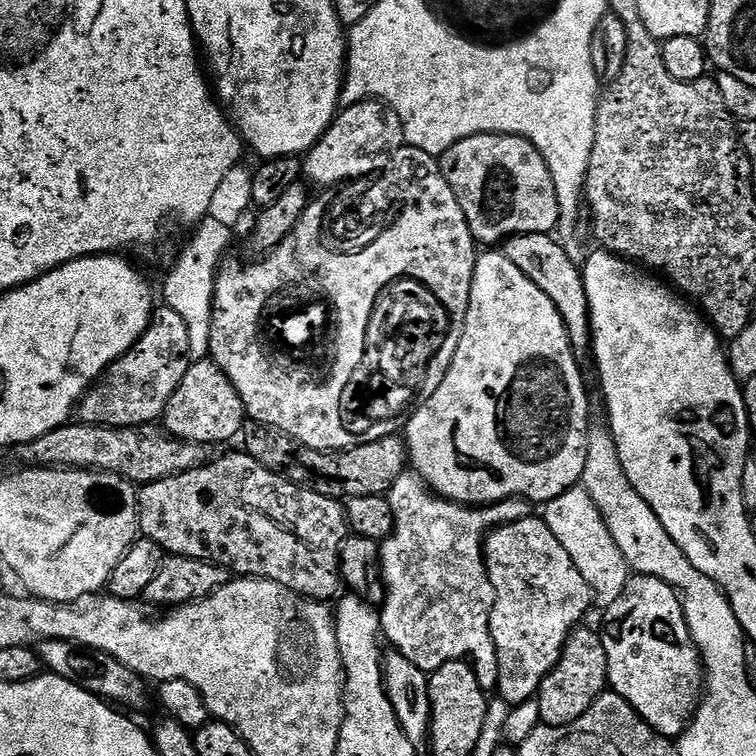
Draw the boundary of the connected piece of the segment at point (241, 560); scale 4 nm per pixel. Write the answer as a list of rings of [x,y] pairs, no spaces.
[[[237,450],[229,456],[220,456],[209,459],[207,464],[186,470],[182,474],[174,474],[170,478],[162,478],[158,482],[150,482],[143,485],[138,492],[138,528],[141,533],[149,536],[147,539],[153,545],[165,548],[165,553],[173,556],[185,556],[195,560],[211,560],[214,564],[220,564],[227,568],[229,573],[236,578],[255,578],[257,580],[269,580],[279,588],[290,590],[299,596],[306,596],[309,600],[332,602],[341,595],[342,581],[340,578],[340,551],[344,541],[350,535],[348,518],[345,515],[345,505],[339,500],[331,500],[328,496],[318,494],[314,490],[306,490],[297,484],[291,484],[286,478],[282,478],[277,472],[266,470],[254,458],[250,458],[247,452]]]

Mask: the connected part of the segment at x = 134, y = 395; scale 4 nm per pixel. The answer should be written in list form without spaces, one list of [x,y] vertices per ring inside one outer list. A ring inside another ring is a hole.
[[[160,306],[155,309],[152,323],[142,334],[139,342],[122,358],[118,358],[102,373],[100,379],[84,393],[78,405],[78,420],[82,424],[97,424],[103,428],[138,428],[151,425],[163,417],[166,406],[178,390],[190,363],[188,355],[192,352],[193,329],[183,321],[175,310]]]

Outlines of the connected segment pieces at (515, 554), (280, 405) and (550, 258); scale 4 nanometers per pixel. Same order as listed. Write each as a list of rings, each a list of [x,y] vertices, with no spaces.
[[[535,515],[492,529],[484,537],[484,561],[496,595],[490,614],[490,634],[498,654],[498,696],[509,706],[515,706],[533,699],[539,692],[546,674],[554,670],[568,635],[583,621],[580,619],[594,608],[594,593],[586,578],[578,574],[574,558],[570,558],[562,542],[554,538],[554,530],[550,530],[546,521]]]
[[[403,147],[398,149],[397,152],[390,157],[390,169],[392,172],[385,171],[379,177],[380,181],[375,184],[375,179],[365,178],[362,180],[353,180],[351,184],[341,187],[339,190],[324,190],[319,194],[320,197],[313,199],[305,208],[302,218],[298,222],[298,226],[294,226],[294,230],[287,238],[273,250],[267,253],[257,264],[239,264],[236,260],[231,258],[225,259],[219,267],[219,272],[216,275],[216,288],[213,290],[212,309],[210,311],[210,323],[207,325],[206,332],[208,332],[208,348],[210,351],[211,359],[216,361],[217,366],[226,374],[226,378],[230,378],[230,382],[234,382],[234,390],[238,390],[238,398],[242,398],[242,406],[244,407],[247,419],[257,424],[265,424],[267,428],[277,428],[280,432],[285,432],[290,438],[294,438],[298,442],[302,442],[306,446],[310,446],[314,450],[322,450],[323,452],[345,452],[348,448],[354,446],[362,446],[368,442],[368,434],[372,432],[372,428],[386,424],[386,422],[400,422],[400,429],[402,430],[402,422],[406,422],[406,418],[411,418],[411,414],[406,414],[406,410],[415,410],[423,406],[420,398],[414,392],[400,392],[400,388],[404,390],[414,390],[414,380],[410,380],[410,376],[404,376],[404,373],[395,372],[395,370],[385,370],[385,372],[367,372],[364,368],[364,328],[368,328],[368,312],[372,312],[372,304],[376,304],[376,300],[380,300],[380,296],[384,295],[384,284],[388,284],[388,280],[392,280],[392,276],[400,276],[400,284],[404,284],[404,280],[412,280],[412,276],[416,276],[416,280],[424,280],[424,284],[432,284],[432,288],[428,288],[426,294],[432,296],[432,300],[438,304],[438,312],[456,312],[456,324],[452,324],[452,328],[448,328],[448,340],[444,340],[444,320],[436,320],[436,328],[440,328],[440,340],[432,340],[430,342],[446,342],[444,346],[450,350],[458,350],[458,342],[462,338],[462,330],[466,322],[466,310],[470,306],[470,286],[474,278],[474,266],[476,265],[476,258],[478,255],[478,245],[476,240],[470,234],[470,226],[466,222],[466,214],[462,214],[462,206],[458,206],[458,198],[454,198],[454,190],[450,190],[450,182],[446,182],[446,178],[440,169],[440,161],[435,156],[426,154],[426,150],[418,150],[417,148]]]
[[[546,232],[512,236],[504,241],[502,251],[518,270],[522,270],[522,274],[526,274],[526,278],[530,278],[530,282],[534,282],[534,286],[538,286],[538,290],[542,290],[542,294],[546,294],[546,298],[550,298],[550,302],[554,302],[568,331],[572,353],[578,358],[587,357],[592,347],[592,319],[581,265],[572,261],[555,235]]]

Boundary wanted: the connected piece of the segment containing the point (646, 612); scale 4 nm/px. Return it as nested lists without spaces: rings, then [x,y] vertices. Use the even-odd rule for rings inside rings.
[[[629,575],[618,602],[603,609],[604,628],[599,629],[606,650],[608,683],[658,734],[678,738],[687,730],[700,707],[706,673],[700,652],[684,617],[684,606],[675,588],[653,576]]]

